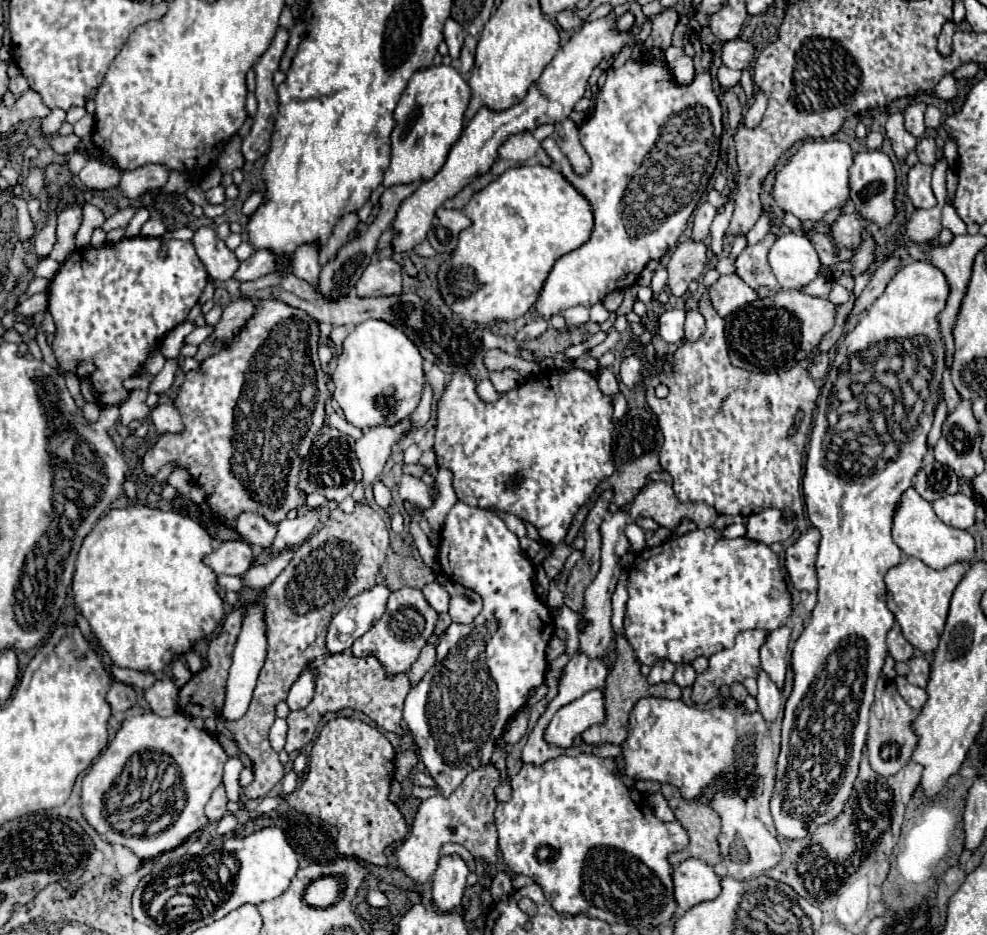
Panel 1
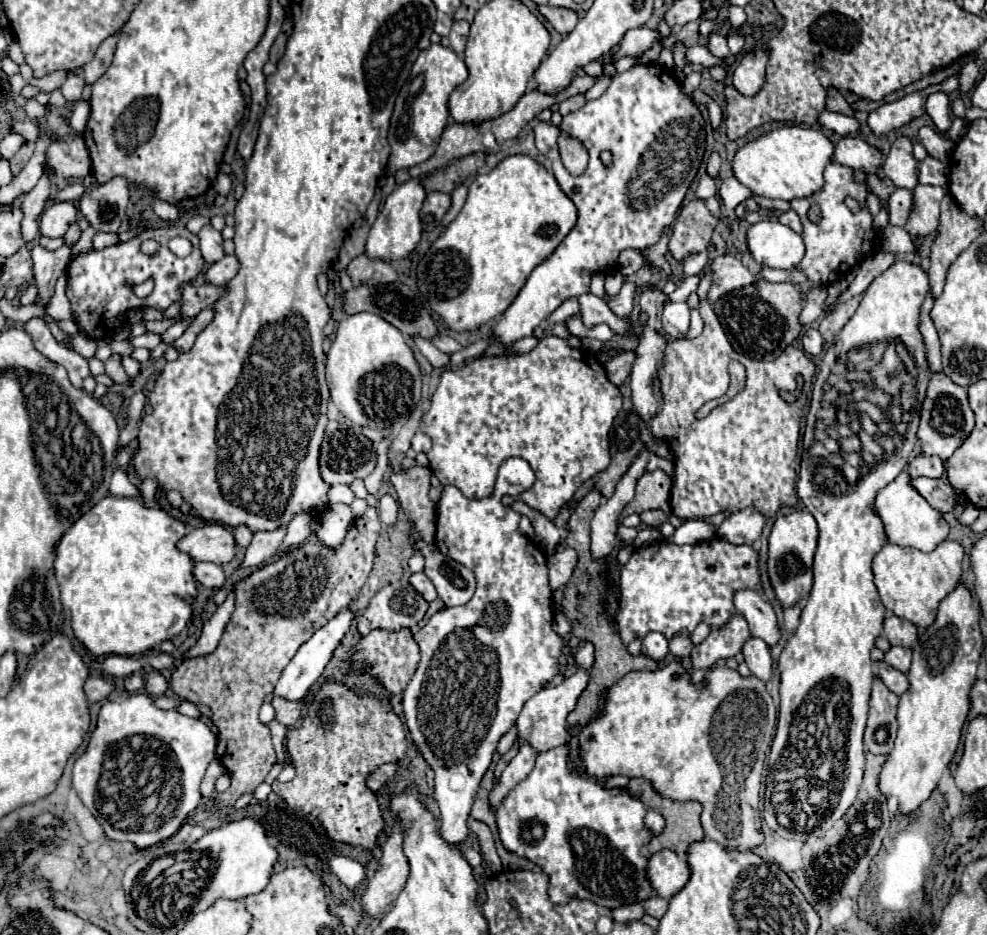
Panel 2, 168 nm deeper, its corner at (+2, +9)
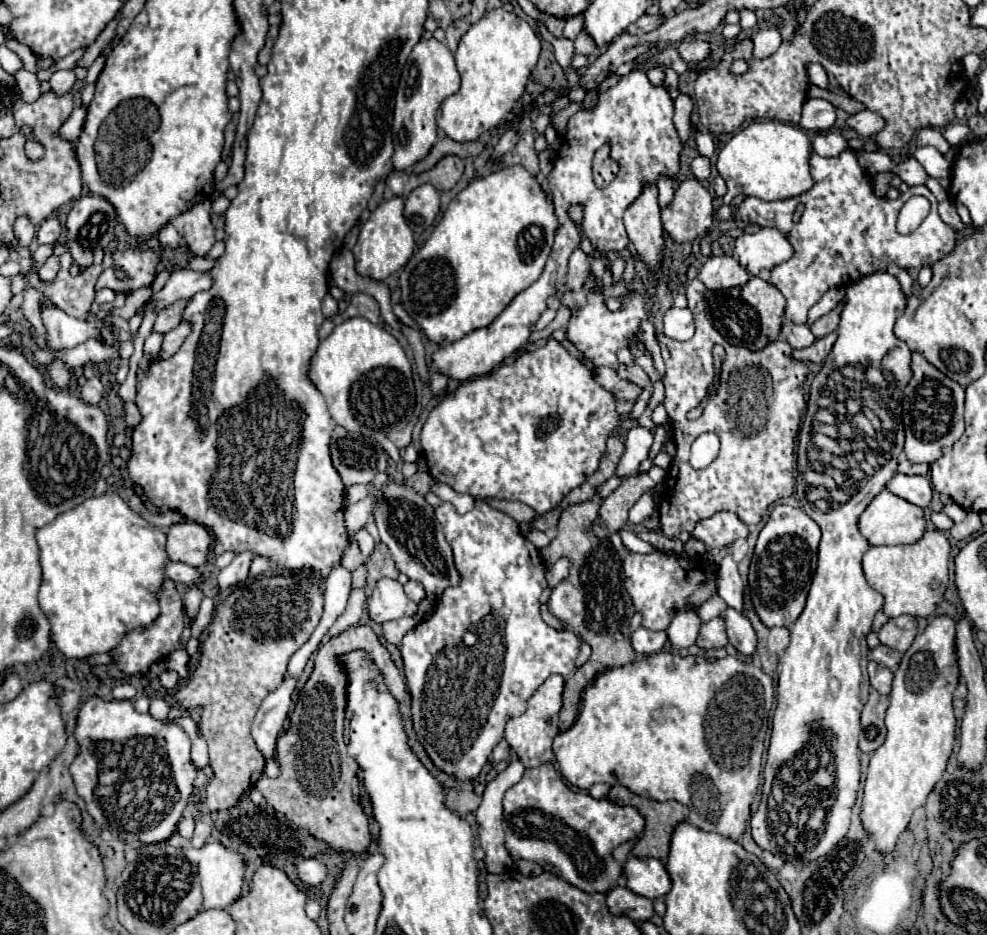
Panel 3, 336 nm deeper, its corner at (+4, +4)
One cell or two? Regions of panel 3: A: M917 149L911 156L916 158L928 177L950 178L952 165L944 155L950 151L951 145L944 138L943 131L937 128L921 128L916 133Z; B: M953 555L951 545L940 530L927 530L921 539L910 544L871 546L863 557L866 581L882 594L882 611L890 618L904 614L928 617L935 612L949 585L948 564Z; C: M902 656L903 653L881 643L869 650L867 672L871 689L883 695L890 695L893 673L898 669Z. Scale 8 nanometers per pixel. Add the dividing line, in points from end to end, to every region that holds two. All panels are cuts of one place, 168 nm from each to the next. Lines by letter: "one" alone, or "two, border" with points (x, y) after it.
A: two, border (917, 147), (929, 145), (943, 155)
B: one
C: two, border (869, 659), (885, 665), (893, 672)

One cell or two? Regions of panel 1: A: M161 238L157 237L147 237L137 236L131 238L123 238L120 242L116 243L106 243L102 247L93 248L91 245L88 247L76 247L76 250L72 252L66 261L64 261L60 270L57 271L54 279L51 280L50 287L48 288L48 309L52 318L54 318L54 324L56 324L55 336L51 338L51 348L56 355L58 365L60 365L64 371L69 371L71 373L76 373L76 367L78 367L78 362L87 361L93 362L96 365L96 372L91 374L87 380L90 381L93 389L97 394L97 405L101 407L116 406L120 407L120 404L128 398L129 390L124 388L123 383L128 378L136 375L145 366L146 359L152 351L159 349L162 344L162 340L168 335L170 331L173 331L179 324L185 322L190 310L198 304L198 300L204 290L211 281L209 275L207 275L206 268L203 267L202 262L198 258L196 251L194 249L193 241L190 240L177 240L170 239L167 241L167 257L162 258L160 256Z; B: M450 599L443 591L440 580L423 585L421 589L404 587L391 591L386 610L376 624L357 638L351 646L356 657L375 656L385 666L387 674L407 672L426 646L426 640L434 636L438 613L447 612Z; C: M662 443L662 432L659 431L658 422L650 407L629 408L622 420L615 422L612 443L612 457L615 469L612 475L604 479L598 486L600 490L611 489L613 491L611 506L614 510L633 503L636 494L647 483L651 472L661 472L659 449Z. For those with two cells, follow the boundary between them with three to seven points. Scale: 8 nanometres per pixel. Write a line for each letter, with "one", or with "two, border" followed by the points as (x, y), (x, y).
A: one
B: two, border (421, 589), (421, 594), (426, 602), (437, 613)
C: one

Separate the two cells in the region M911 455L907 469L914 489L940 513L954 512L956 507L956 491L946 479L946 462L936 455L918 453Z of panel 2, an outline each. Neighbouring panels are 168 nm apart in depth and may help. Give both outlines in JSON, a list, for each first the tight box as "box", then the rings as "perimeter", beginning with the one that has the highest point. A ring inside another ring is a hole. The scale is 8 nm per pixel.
[{"box":[907,453,946,479],"perimeter":[[[918,453],[911,455],[907,469],[910,477],[916,479],[918,477],[929,477],[930,479],[941,479],[946,474],[946,462],[936,455],[924,455]]]},{"box":[912,477,956,514],"perimeter":[[[918,477],[912,479],[914,489],[940,513],[948,514],[954,512],[956,507],[956,491],[946,479],[930,479],[929,477]]]}]

